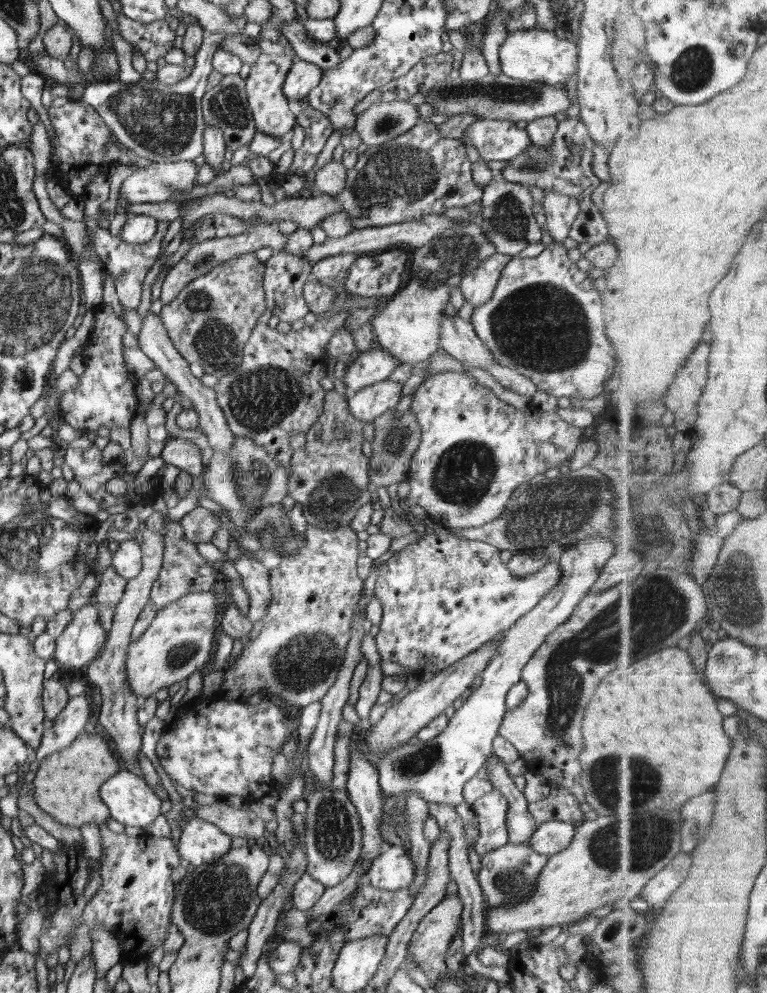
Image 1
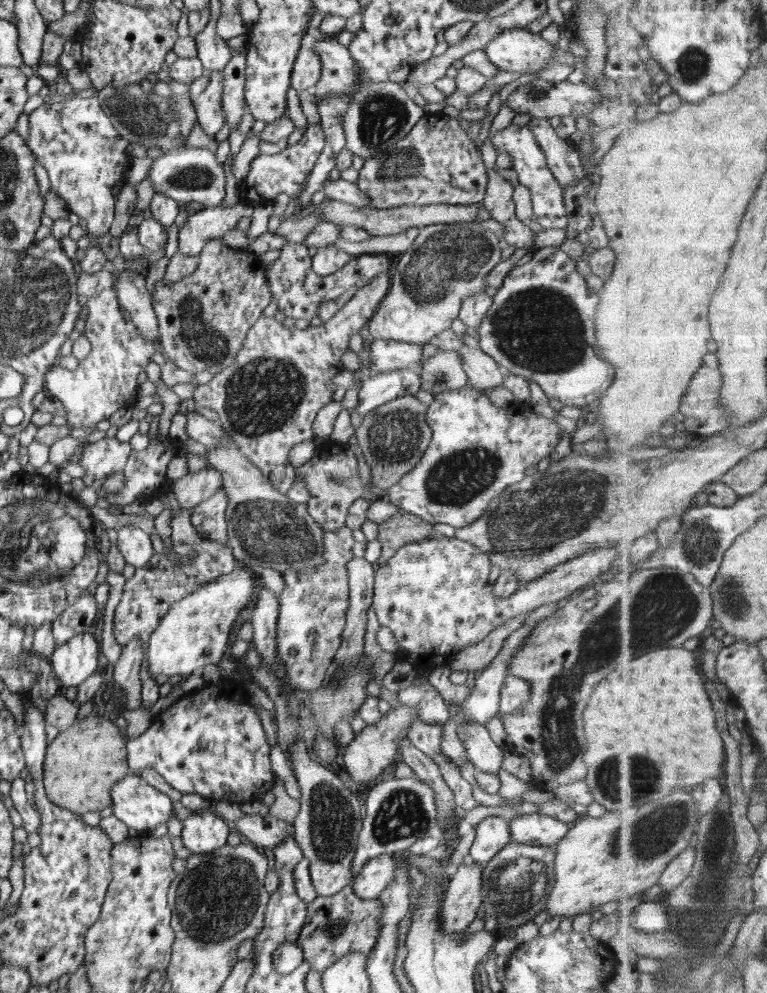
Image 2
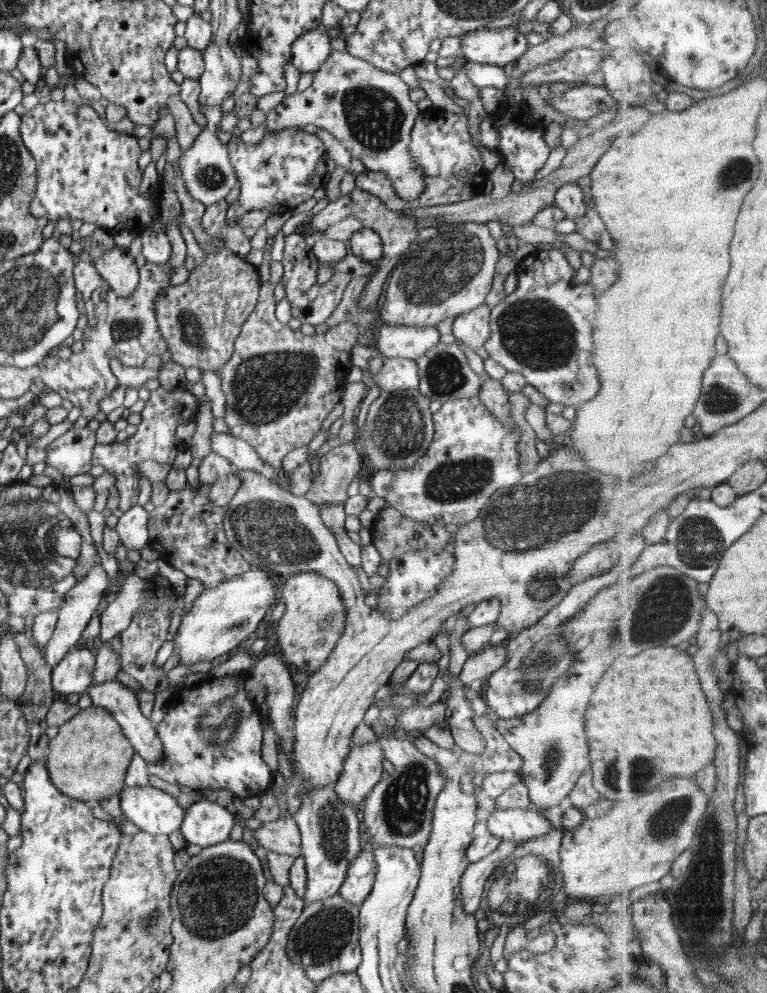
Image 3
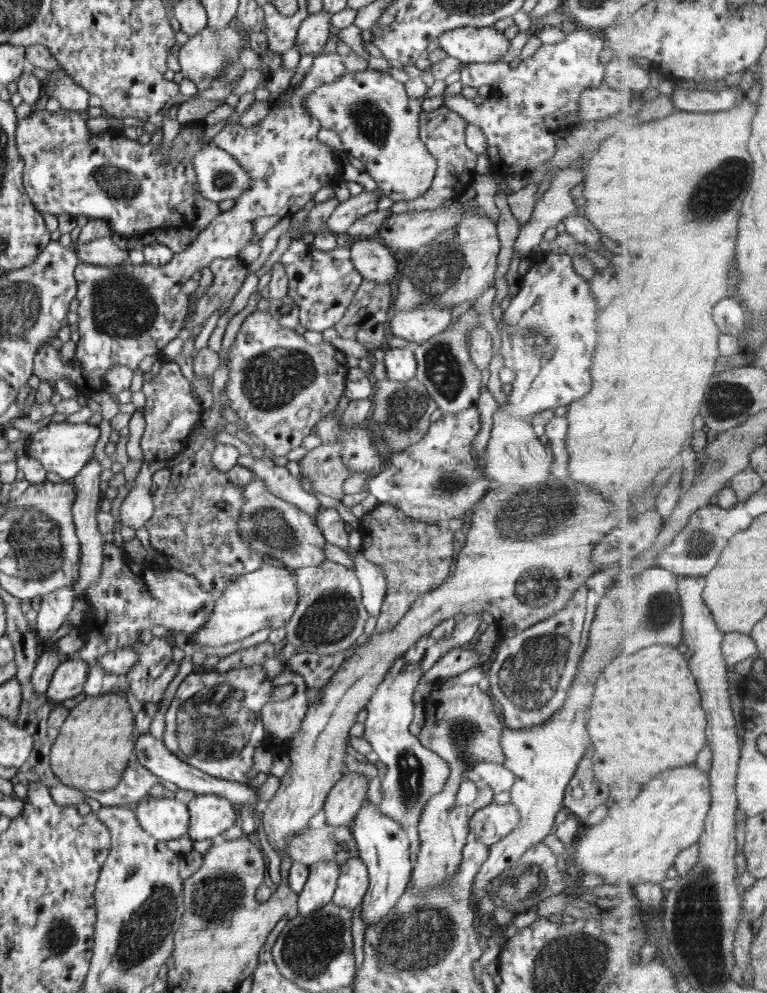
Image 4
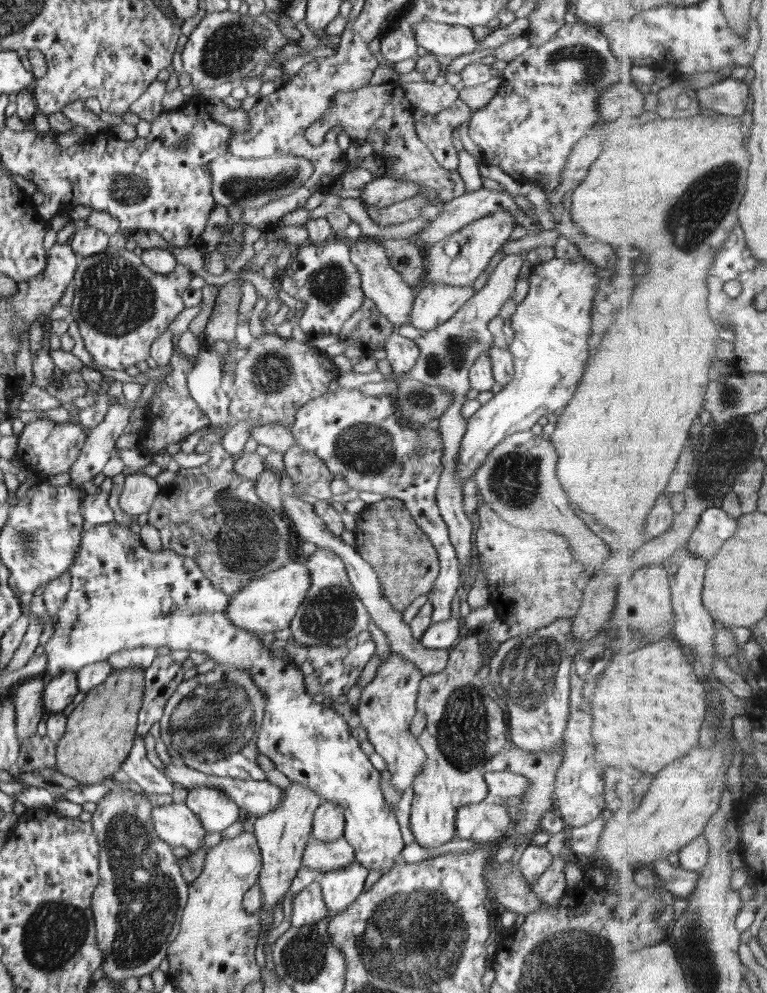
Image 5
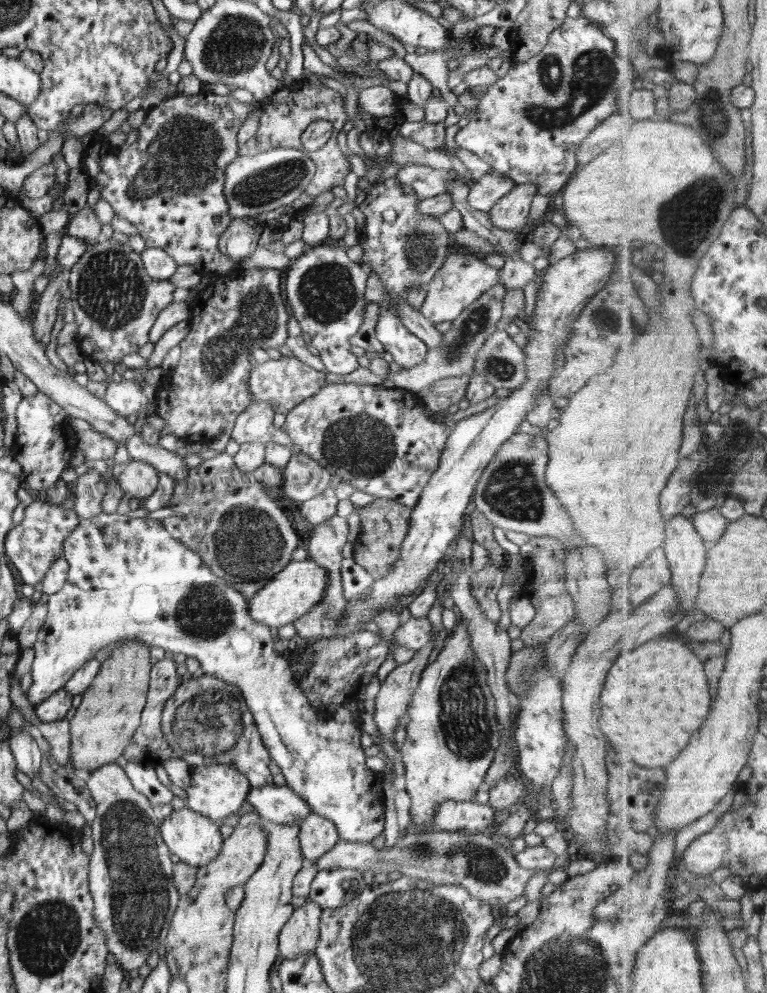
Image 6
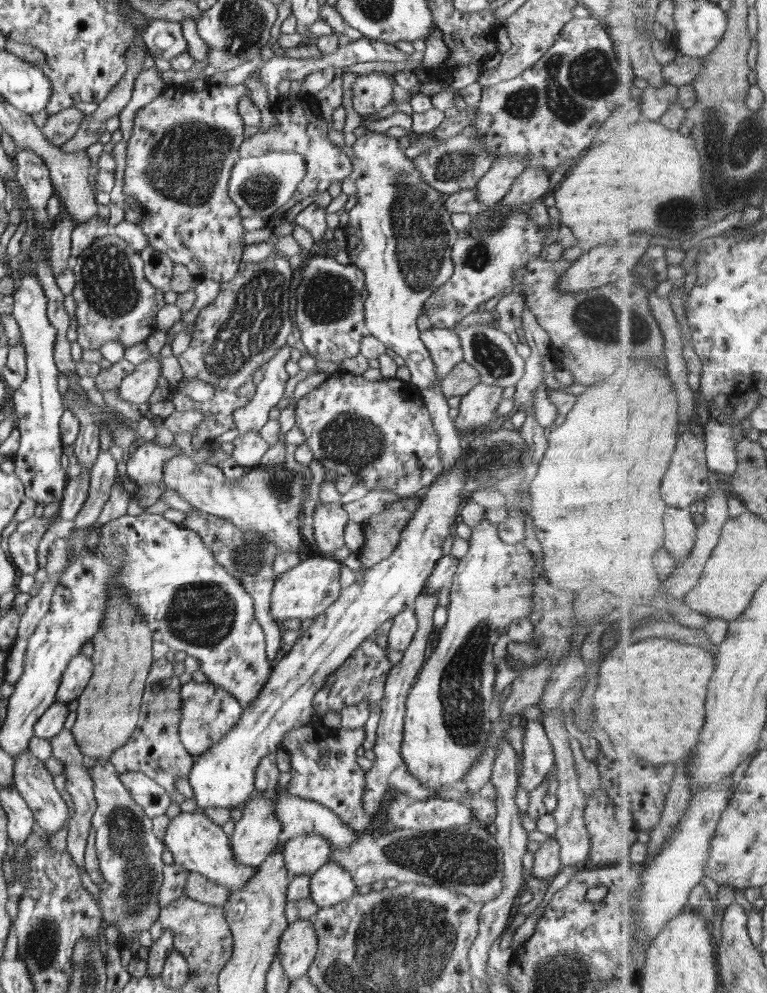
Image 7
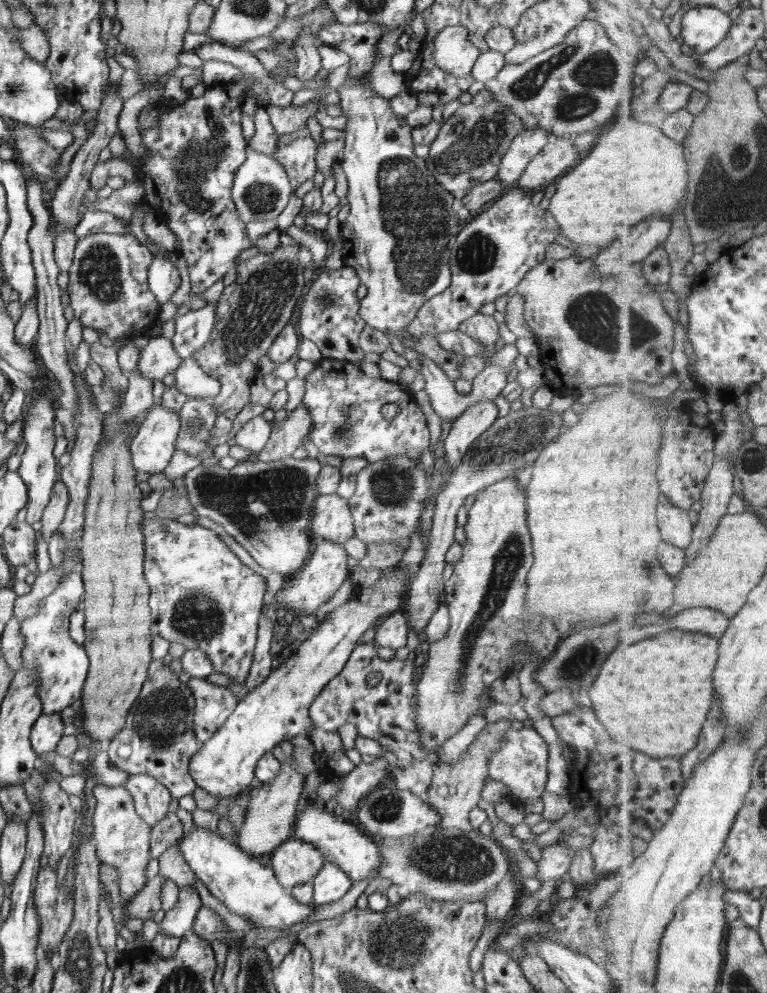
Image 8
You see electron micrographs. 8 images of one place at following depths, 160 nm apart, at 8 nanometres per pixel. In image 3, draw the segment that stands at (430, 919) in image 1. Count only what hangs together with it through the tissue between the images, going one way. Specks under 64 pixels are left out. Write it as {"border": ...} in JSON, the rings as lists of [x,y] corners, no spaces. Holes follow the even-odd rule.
{"border":[[[502,841],[493,853],[482,858],[482,860],[470,863],[461,878],[460,904],[466,914],[476,913],[480,909],[483,892],[487,886],[488,877],[499,864],[509,857],[521,842]]]}

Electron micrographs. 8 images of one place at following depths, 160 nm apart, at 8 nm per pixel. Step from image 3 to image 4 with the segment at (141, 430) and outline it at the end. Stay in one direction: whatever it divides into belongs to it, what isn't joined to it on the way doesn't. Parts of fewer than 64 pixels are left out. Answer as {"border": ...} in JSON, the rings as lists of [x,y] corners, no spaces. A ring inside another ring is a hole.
{"border":[[[164,360],[158,375],[151,382],[144,382],[141,389],[146,398],[143,408],[146,430],[141,448],[149,462],[170,460],[178,455],[187,443],[188,436],[201,424],[202,408],[193,397],[191,382],[182,374],[178,364]]]}

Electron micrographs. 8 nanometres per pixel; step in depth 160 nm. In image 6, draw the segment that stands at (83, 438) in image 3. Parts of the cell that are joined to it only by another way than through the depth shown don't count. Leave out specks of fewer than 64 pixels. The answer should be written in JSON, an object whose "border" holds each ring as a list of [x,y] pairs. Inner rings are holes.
{"border":[[[38,391],[34,396],[22,397],[17,405],[17,434],[11,454],[22,466],[20,482],[28,484],[32,490],[41,492],[41,500],[47,500],[46,491],[60,480],[60,475],[70,467],[70,453],[77,447],[70,440],[67,413],[46,393]]]}

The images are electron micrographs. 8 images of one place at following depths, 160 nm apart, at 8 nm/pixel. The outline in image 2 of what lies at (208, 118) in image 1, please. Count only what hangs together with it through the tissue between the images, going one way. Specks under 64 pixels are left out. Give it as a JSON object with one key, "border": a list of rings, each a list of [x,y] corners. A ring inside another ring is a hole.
{"border":[[[232,50],[230,62],[223,68],[224,89],[222,89],[223,111],[230,129],[234,130],[245,112],[245,68],[247,56]]]}

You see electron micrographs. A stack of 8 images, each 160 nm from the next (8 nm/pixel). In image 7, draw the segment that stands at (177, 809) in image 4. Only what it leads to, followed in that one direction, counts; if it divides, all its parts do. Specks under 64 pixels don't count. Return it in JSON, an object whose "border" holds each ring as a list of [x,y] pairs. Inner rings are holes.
{"border":[[[201,810],[194,813],[181,812],[179,816],[171,818],[164,836],[164,844],[180,866],[189,872],[196,872],[209,878],[218,886],[225,886],[232,893],[242,890],[257,872],[257,867],[246,866],[237,861],[228,836]]]}

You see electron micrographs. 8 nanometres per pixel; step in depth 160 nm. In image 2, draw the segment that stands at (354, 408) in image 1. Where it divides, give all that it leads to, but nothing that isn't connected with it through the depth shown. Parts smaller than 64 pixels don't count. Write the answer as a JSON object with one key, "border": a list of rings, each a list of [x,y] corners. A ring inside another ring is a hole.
{"border":[[[413,368],[377,373],[370,378],[359,379],[356,412],[364,417],[371,410],[391,400],[415,395],[421,388],[421,377]]]}

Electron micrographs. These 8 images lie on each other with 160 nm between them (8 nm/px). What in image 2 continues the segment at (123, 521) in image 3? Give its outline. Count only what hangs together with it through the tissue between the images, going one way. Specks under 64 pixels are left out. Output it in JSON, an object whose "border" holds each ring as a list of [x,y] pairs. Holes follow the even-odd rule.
{"border":[[[124,525],[117,533],[117,547],[125,558],[125,564],[136,569],[146,566],[154,554],[150,535],[132,525]]]}

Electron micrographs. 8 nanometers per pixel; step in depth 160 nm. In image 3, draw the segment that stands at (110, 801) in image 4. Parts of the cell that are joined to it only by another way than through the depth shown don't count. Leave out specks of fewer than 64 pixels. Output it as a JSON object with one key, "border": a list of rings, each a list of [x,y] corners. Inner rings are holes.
{"border":[[[242,674],[211,678],[206,683],[173,693],[167,713],[162,722],[156,725],[156,732],[163,744],[162,763],[147,764],[136,751],[126,772],[126,787],[147,786],[148,777],[157,776],[185,790],[228,790],[241,800],[259,797],[271,790],[273,772],[264,763],[260,754],[264,738],[261,714],[258,705],[245,691],[245,679]]]}

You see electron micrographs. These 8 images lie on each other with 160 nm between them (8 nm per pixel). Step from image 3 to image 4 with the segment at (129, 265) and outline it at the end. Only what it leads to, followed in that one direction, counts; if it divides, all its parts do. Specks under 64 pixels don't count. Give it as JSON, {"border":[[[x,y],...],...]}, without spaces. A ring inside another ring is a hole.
{"border":[[[111,236],[94,239],[88,244],[75,245],[77,257],[82,263],[90,263],[105,267],[123,265],[128,259],[128,249],[121,250]]]}

